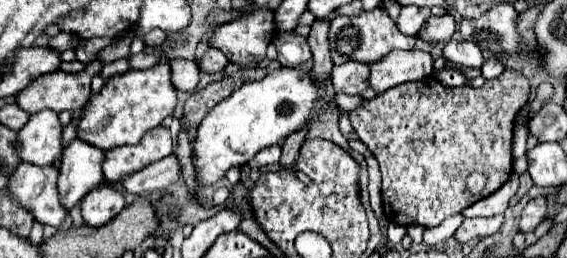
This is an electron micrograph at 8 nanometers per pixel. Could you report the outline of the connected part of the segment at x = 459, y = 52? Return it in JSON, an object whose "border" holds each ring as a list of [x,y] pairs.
{"border":[[[448,41],[444,45],[444,57],[462,67],[482,67],[482,51],[470,41]]]}

